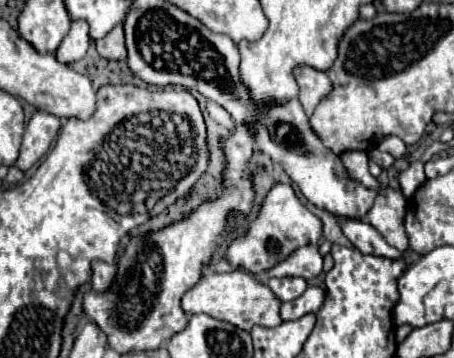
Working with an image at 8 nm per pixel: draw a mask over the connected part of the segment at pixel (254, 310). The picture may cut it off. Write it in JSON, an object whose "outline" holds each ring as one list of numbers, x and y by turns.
{"outline":[[233,270,227,274,203,274,201,280,185,292,181,298,181,308,187,316,193,314,209,314,213,318,225,320,241,330,251,330,255,324,261,326,279,326,283,320,279,318,279,306,281,302,275,298,275,294,269,290,269,286,257,282,251,274,243,270]]}

